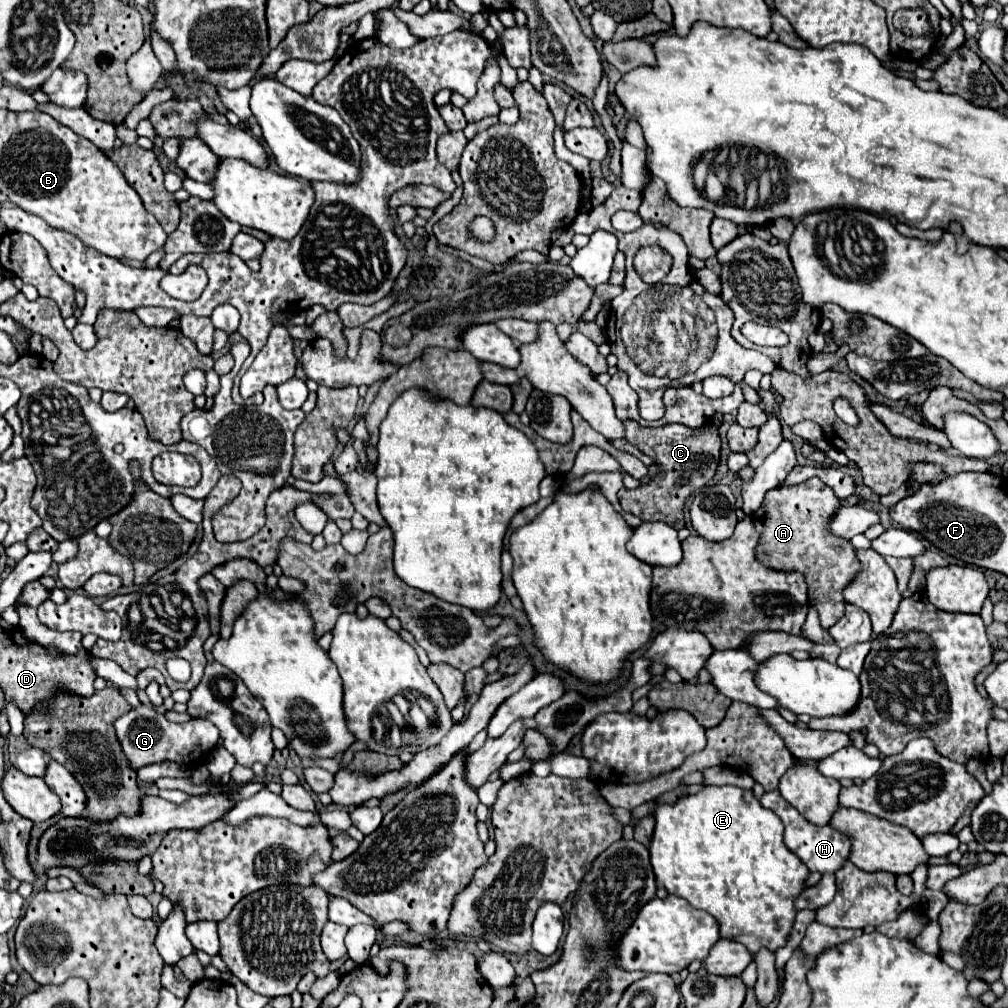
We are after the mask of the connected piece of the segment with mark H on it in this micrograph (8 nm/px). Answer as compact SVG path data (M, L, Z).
M769 791L761 797L761 805L771 809L785 825L785 845L811 869L811 871L819 871L819 873L835 873L837 869L841 869L845 865L845 861L849 859L851 853L851 841L845 833L833 829L831 825L819 827L809 823L803 815L799 815L799 811L787 803L779 791Z

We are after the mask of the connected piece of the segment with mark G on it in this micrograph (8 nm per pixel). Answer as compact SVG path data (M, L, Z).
M139 705L129 713L125 713L123 717L119 717L115 721L115 731L121 741L123 753L131 761L133 769L139 769L149 763L161 763L161 761L179 761L191 767L201 763L205 755L219 741L219 731L215 729L215 725L211 725L211 721L191 719L187 723L171 723L165 719L163 713L147 705Z

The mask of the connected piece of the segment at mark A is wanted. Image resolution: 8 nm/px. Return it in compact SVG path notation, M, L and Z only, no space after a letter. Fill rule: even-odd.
M809 479L795 487L777 487L765 495L759 513L753 515L755 529L761 539L757 559L777 571L801 571L809 585L809 599L815 601L821 625L829 629L843 615L843 589L847 581L859 573L859 559L849 539L839 539L829 533L829 521L839 509L839 497L823 485L821 479Z

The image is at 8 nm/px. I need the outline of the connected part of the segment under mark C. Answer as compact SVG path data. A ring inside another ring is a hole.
M625 421L625 439L643 451L647 457L655 459L661 469L661 475L653 479L649 485L641 485L633 491L619 491L619 503L625 511L641 517L643 521L663 521L673 529L683 529L683 505L685 499L699 487L703 487L719 465L719 433L713 427L703 427L701 433L691 431L685 425L663 425L663 427L641 427L635 421Z

